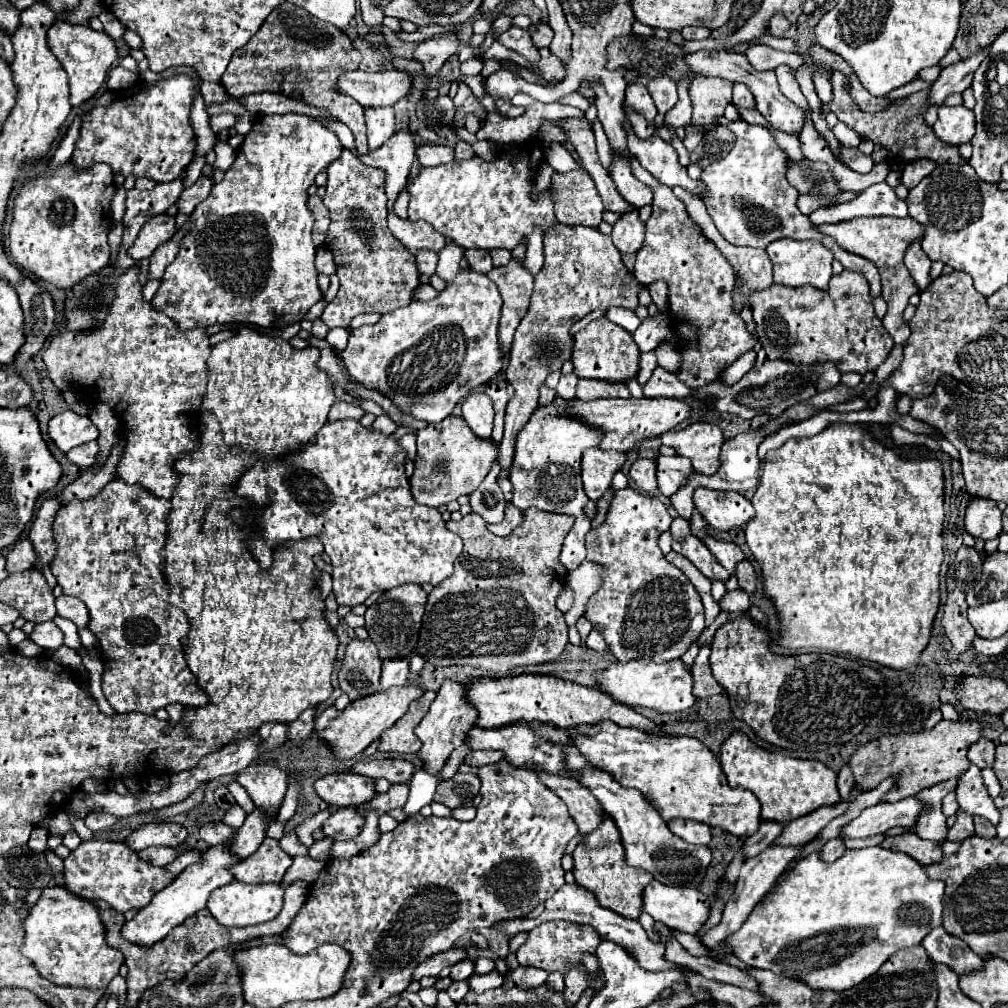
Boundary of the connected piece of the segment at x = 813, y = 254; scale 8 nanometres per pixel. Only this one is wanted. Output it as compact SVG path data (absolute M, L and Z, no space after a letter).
M778 239L766 247L770 261L774 265L774 283L788 287L812 285L818 289L828 289L828 281L832 277L832 253L818 241L794 241L794 239Z

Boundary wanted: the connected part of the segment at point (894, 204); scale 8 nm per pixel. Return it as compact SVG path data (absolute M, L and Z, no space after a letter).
M876 183L864 189L856 199L840 205L830 205L814 211L810 219L816 225L826 225L826 223L842 223L850 221L856 217L906 217L906 201L898 199L894 189L888 183Z

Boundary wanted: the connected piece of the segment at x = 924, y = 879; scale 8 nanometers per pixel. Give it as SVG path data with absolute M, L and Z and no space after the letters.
M868 847L868 849L846 849L846 853L832 861L826 863L822 861L820 853L810 853L810 857L804 857L800 861L796 861L796 865L788 871L784 871L774 887L760 899L758 905L754 905L748 921L742 923L742 927L732 933L730 937L726 937L726 941L722 941L722 945L730 947L732 953L742 959L746 965L750 967L758 967L758 969L770 969L774 973L782 971L784 975L790 975L798 981L804 981L810 989L820 989L820 991L846 991L858 983L862 983L864 979L868 979L870 975L874 975L890 955L894 955L896 951L904 949L904 947L914 947L920 945L922 939L932 931L932 927L942 923L942 895L944 895L944 881L932 881L928 879L926 871L922 865L918 865L912 857L908 857L906 853L898 853L898 851L888 851L882 847Z

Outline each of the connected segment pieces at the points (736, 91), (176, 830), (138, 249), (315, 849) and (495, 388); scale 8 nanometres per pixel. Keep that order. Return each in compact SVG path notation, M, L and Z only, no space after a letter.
M734 83L732 102L738 107L754 107L754 95L742 83Z
M148 823L132 831L124 843L134 851L142 851L152 845L178 847L186 841L186 835L188 831L180 823Z
M156 215L154 219L146 221L146 225L142 225L138 237L134 239L134 245L130 247L130 257L134 257L136 261L150 257L152 251L158 245L166 243L172 235L174 235L174 217Z
M320 839L320 841L314 841L312 843L312 847L310 847L310 857L314 859L314 861L322 861L322 863L326 863L328 861L328 853L330 853L330 845L332 845L334 841L332 839Z
M494 380L485 390L486 394L492 399L495 409L494 425L492 435L494 441L500 443L504 432L504 418L508 401L514 395L514 388L506 381Z

